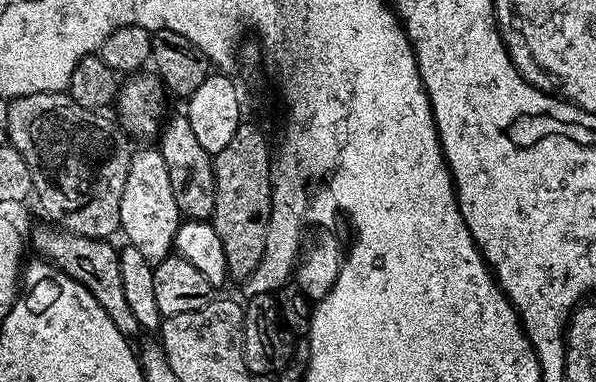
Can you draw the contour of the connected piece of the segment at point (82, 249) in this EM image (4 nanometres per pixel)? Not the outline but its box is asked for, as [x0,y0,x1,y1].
[30,223,141,339]

